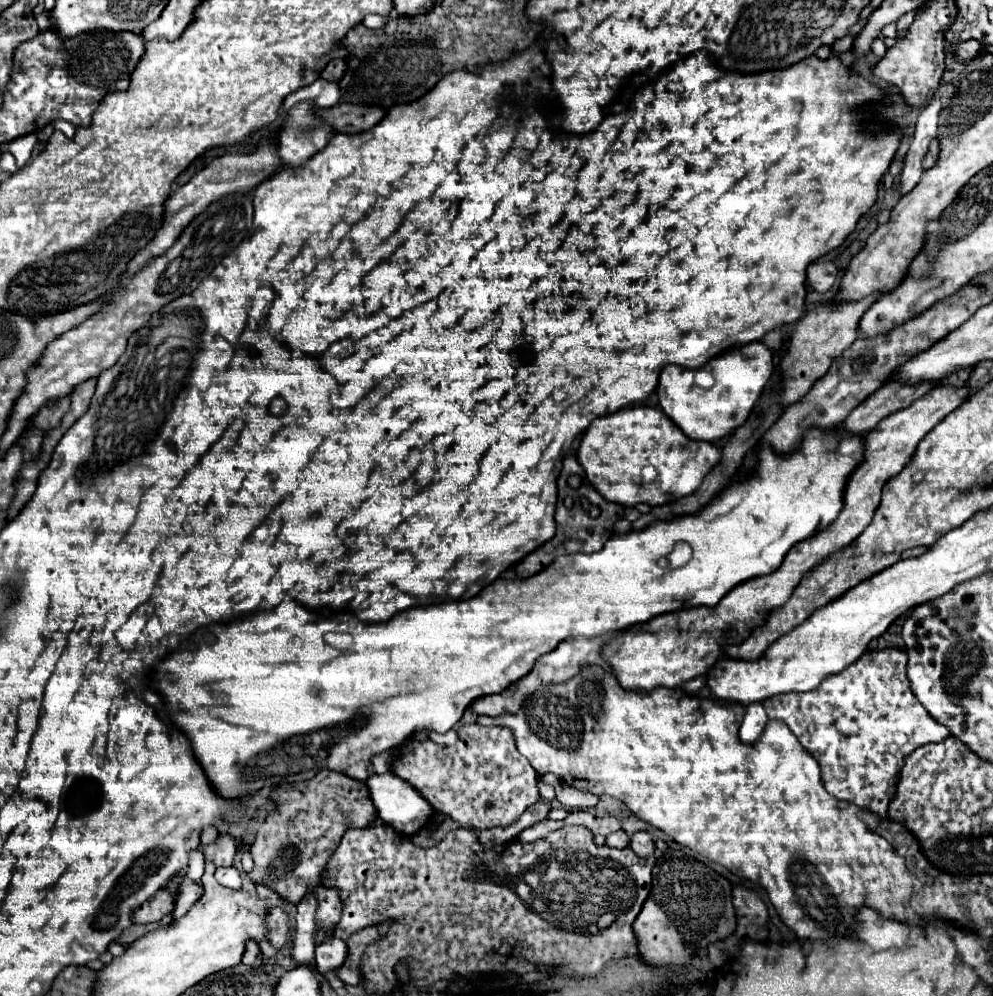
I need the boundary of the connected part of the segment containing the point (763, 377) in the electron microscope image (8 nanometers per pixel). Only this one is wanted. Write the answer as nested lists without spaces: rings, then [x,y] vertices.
[[[762,341],[730,349],[697,370],[668,365],[658,383],[658,401],[662,411],[690,437],[698,441],[716,441],[730,435],[750,417],[760,393],[774,373],[772,351]]]

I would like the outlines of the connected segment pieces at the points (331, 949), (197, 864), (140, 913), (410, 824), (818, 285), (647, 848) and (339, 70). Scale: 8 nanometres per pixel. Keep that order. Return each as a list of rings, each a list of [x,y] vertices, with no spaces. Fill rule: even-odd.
[[[330,937],[328,941],[316,947],[316,971],[318,973],[334,971],[342,963],[342,959],[346,959],[346,943],[340,939]]]
[[[194,849],[190,853],[190,859],[188,859],[188,873],[186,877],[192,879],[192,881],[200,881],[204,873],[204,853],[200,849]]]
[[[156,891],[146,903],[142,903],[142,907],[138,907],[138,911],[134,911],[134,923],[146,925],[152,921],[160,921],[164,915],[174,911],[174,903],[176,897],[170,891]]]
[[[370,775],[368,787],[372,793],[372,801],[378,809],[378,815],[390,827],[404,835],[416,835],[428,823],[428,819],[420,819],[416,815],[420,807],[428,805],[426,811],[430,811],[430,815],[434,813],[430,803],[426,803],[426,799],[422,799],[422,795],[418,795],[418,791],[410,787],[410,783],[398,779],[398,775]]]
[[[818,259],[808,267],[808,283],[812,289],[820,293],[828,291],[834,285],[836,277],[838,277],[838,267],[834,265],[834,261]]]
[[[636,831],[632,835],[632,841],[630,841],[630,847],[634,849],[636,855],[640,857],[648,857],[654,853],[654,841],[652,841],[652,835],[648,831]]]
[[[332,59],[326,65],[326,71],[320,73],[320,77],[328,79],[328,81],[334,81],[334,79],[340,79],[344,73],[346,73],[346,59]]]

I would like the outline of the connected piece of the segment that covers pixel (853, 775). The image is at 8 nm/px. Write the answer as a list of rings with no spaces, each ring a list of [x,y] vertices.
[[[898,649],[866,651],[856,663],[852,663],[838,675],[830,675],[830,679],[824,679],[824,683],[818,685],[814,691],[802,695],[774,695],[774,699],[766,699],[764,703],[768,717],[782,719],[798,737],[798,741],[820,763],[822,781],[830,795],[848,803],[856,803],[858,807],[870,809],[878,815],[886,815],[888,811],[888,803],[894,797],[894,787],[898,783],[904,755],[910,755],[924,743],[938,743],[950,735],[950,731],[934,721],[934,717],[922,707],[922,703],[918,703],[918,699],[910,691],[906,661],[906,653]]]

